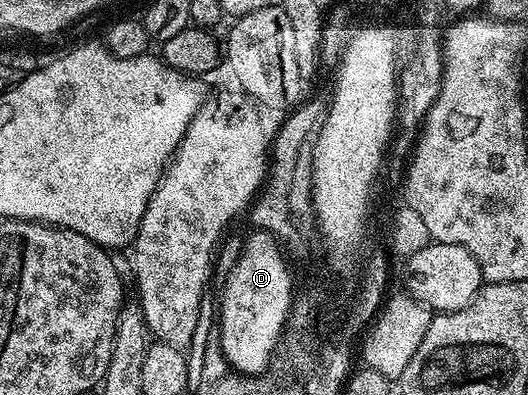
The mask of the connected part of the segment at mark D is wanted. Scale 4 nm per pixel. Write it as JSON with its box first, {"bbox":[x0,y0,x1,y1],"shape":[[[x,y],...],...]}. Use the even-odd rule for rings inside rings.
{"bbox":[217,231,295,375],"shape":[[[254,231],[253,236],[240,249],[238,262],[228,269],[228,276],[221,300],[221,326],[217,334],[222,342],[222,352],[232,368],[242,375],[260,375],[269,367],[269,360],[276,353],[283,326],[295,297],[295,280],[284,252],[270,233]]]}

